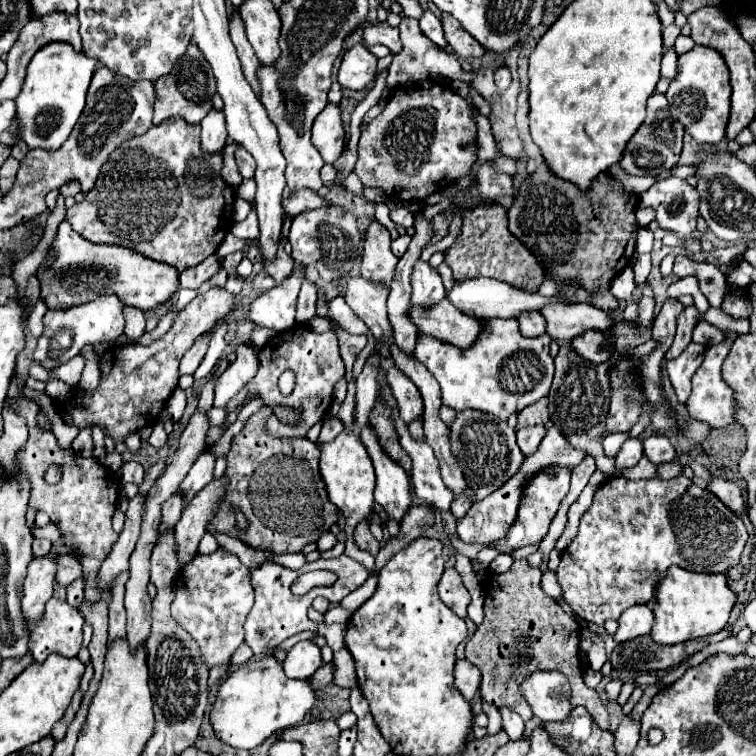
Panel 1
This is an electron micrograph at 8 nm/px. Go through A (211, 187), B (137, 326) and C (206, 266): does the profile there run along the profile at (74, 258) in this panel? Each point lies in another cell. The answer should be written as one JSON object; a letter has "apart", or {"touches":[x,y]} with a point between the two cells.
{"A":{"touches":[121,246]},"B":{"touches":[135,307]},"C":{"touches":[178,280]}}

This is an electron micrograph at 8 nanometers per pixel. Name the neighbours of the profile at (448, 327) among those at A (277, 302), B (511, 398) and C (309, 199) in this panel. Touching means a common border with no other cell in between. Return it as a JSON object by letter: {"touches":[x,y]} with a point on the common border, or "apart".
{"A":"apart","B":{"touches":[454,344]},"C":"apart"}

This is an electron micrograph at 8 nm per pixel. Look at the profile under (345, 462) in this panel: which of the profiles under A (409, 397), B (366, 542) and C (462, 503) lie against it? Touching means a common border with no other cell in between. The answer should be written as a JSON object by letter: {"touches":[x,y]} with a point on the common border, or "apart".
{"A":"apart","B":{"touches":[355,540]},"C":"apart"}

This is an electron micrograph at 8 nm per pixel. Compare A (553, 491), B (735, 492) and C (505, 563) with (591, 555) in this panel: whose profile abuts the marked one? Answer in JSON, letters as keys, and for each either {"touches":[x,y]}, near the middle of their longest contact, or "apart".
{"A":"apart","B":{"touches":[723,503]},"C":"apart"}

